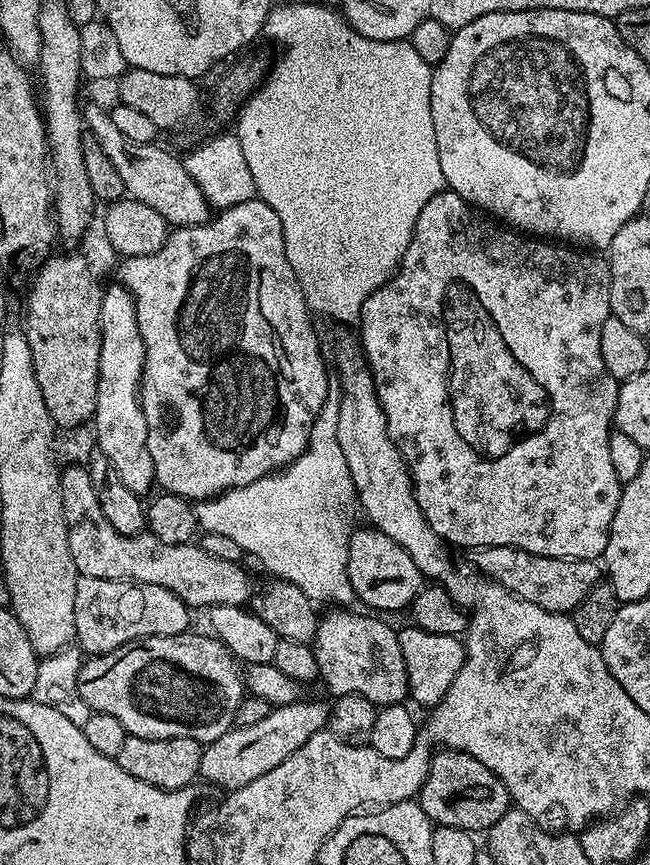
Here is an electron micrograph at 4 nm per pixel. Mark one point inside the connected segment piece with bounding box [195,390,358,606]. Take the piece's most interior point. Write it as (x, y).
(298, 521)

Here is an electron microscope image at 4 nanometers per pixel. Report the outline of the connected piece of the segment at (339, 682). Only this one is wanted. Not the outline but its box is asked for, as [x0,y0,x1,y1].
[314,610,408,704]

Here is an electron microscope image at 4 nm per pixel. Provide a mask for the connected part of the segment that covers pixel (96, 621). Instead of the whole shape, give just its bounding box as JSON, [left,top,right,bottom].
[74,576,190,657]

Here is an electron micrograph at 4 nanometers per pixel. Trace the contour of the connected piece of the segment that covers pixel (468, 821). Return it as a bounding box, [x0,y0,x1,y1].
[418,748,510,834]

